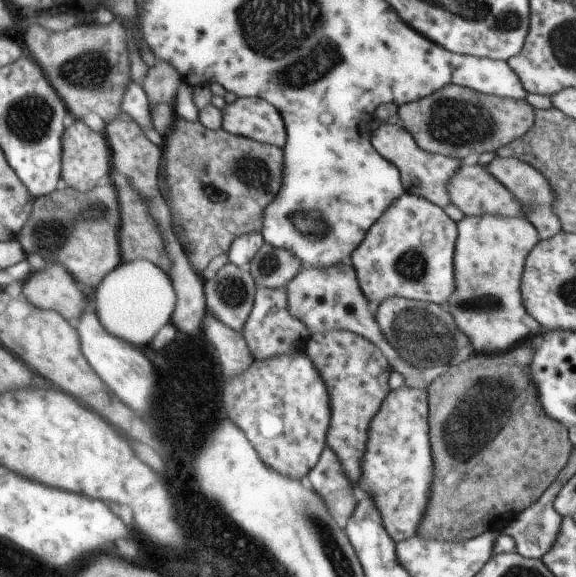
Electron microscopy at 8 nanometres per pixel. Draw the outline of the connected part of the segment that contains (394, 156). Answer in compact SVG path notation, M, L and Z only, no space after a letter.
M379 122L373 133L369 135L370 145L373 150L393 165L400 176L401 185L408 194L416 194L426 201L432 202L442 210L451 200L448 195L448 184L453 176L456 176L457 169L460 169L460 161L453 157L446 157L440 154L433 154L421 150L416 145L415 139L397 125L389 125L386 122Z

